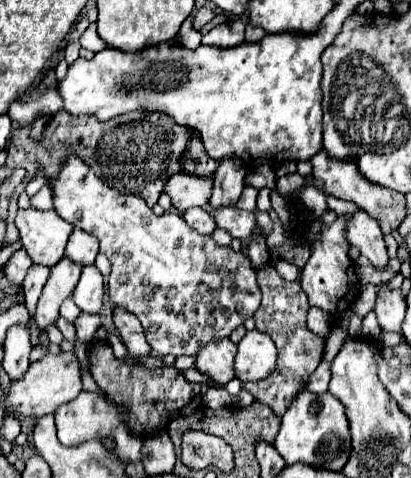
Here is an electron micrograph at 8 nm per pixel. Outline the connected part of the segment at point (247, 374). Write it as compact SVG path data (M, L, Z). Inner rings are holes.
M253 329L237 345L235 355L235 377L243 383L265 379L277 361L277 347L269 335Z

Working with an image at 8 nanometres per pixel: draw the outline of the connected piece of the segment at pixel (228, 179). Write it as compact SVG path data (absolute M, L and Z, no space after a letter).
M237 157L221 159L219 169L213 175L215 187L213 187L213 197L209 201L211 207L219 209L223 205L235 205L245 187L245 175L247 175L247 169Z

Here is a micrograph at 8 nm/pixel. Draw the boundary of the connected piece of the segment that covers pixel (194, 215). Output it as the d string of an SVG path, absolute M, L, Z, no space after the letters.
M189 209L185 211L185 221L197 231L197 233L203 233L203 235L211 235L215 231L215 219L211 217L211 213L207 213L207 209Z

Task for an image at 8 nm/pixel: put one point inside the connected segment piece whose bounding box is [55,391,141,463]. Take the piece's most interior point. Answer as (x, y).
(90, 416)

